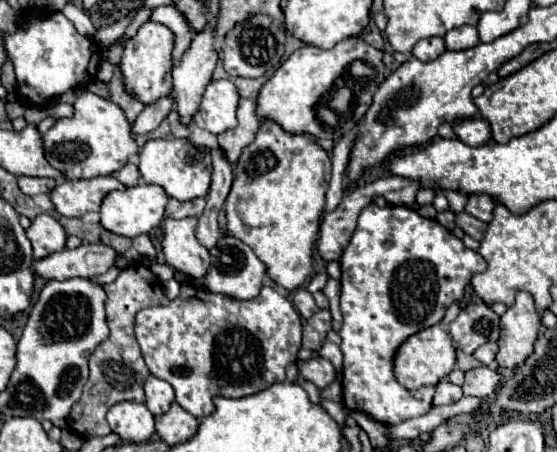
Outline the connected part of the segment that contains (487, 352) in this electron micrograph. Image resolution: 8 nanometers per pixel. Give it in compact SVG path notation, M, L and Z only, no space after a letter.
M486 342L486 344L482 344L482 346L474 352L474 358L480 360L482 364L490 366L490 364L496 360L496 354L498 354L498 344L496 344L496 342Z

